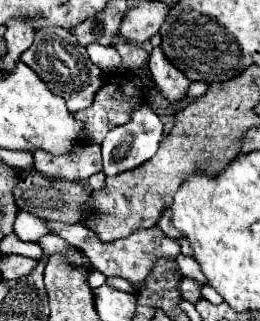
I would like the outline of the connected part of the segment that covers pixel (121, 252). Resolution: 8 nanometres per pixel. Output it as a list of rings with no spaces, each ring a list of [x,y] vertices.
[[[48,222],[48,224],[50,224],[50,230],[54,234],[60,234],[70,246],[82,250],[90,258],[90,262],[92,262],[92,266],[96,270],[100,270],[104,276],[122,276],[136,290],[140,290],[144,286],[146,278],[152,274],[152,270],[154,270],[154,266],[156,266],[156,262],[160,258],[164,258],[164,256],[176,258],[180,254],[178,242],[172,240],[172,238],[168,238],[158,226],[134,232],[128,238],[120,238],[120,240],[114,240],[114,242],[102,242],[96,236],[96,232],[92,232],[84,224],[64,224],[64,222]]]

